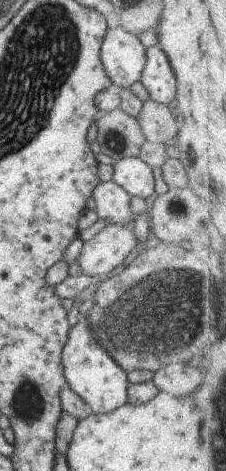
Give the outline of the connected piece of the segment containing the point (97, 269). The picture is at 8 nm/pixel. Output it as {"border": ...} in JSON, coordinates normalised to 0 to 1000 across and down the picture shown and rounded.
{"border":[[[580,469],[562,471],[562,476],[553,478],[544,473],[482,473],[465,478],[438,493],[429,493],[429,497],[412,501],[412,505],[376,512],[363,518],[341,548],[341,556],[358,569],[358,577],[372,584],[385,584],[394,590],[412,592],[416,597],[456,594],[460,590],[509,580],[544,565],[544,552],[553,552],[553,544],[562,544],[562,539],[575,539],[580,531],[597,522],[597,514],[606,514],[597,501],[588,499],[588,490],[588,476]]]}

